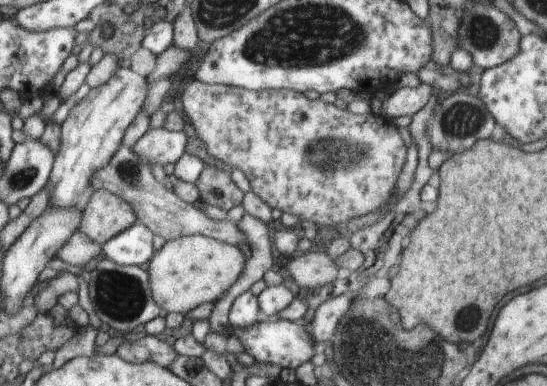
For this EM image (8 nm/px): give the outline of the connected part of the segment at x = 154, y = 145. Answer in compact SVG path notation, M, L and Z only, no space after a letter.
M150 128L130 149L148 164L160 163L164 166L175 164L181 158L186 149L186 139L183 131Z

